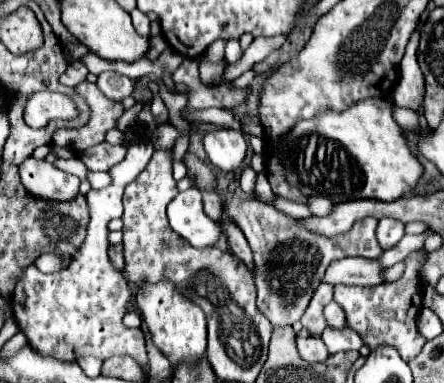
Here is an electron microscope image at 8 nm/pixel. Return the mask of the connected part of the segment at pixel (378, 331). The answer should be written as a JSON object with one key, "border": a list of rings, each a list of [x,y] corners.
{"border":[[[421,250],[421,252],[409,254],[403,260],[405,262],[405,272],[397,282],[391,282],[391,284],[383,282],[383,284],[371,286],[371,288],[345,286],[345,284],[335,286],[335,298],[341,304],[341,308],[345,310],[345,314],[347,314],[349,328],[359,332],[365,346],[369,346],[369,348],[377,348],[379,344],[395,346],[405,362],[415,358],[421,352],[423,344],[425,344],[425,338],[417,332],[417,326],[415,326],[415,318],[417,318],[417,314],[421,310],[421,278],[419,278],[419,270],[421,270],[423,254],[425,252]]]}

